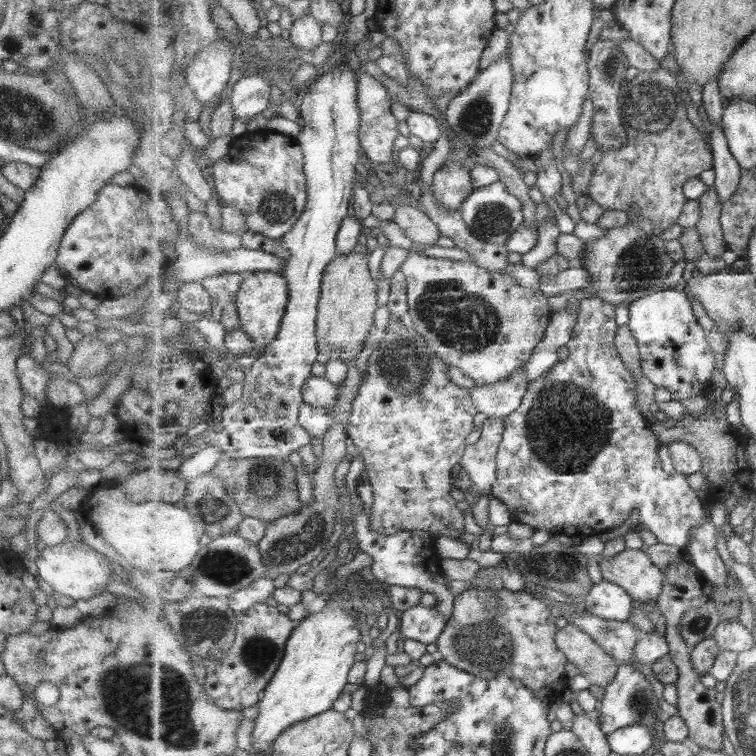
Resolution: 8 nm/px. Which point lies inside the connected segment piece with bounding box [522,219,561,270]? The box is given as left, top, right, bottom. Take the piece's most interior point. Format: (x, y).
(549, 232)

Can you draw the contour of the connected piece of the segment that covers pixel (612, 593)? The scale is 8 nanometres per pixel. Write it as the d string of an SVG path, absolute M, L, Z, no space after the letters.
M602 580L595 583L585 596L583 605L591 614L607 620L627 621L631 616L634 598L625 588Z

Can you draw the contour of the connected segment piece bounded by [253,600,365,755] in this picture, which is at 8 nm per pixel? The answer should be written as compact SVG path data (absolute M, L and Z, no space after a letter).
M333 600L327 602L321 611L309 615L302 623L297 624L293 634L287 643L286 653L278 672L272 678L267 692L260 698L259 717L255 720L255 732L253 733L253 750L257 755L262 755L264 750L273 746L281 733L291 728L293 724L299 724L303 720L309 720L319 714L332 710L333 704L343 694L347 682L347 676L357 662L357 644L359 640L365 640L361 636L357 618L345 612L343 608Z

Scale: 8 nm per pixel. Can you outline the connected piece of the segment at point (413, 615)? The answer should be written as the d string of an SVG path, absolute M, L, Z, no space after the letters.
M421 603L402 613L400 631L406 639L418 640L423 644L436 644L447 626L446 616L437 608Z

